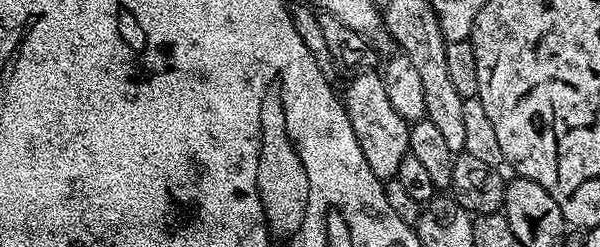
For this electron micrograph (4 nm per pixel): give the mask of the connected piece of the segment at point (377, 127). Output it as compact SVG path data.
M363 71L353 74L349 80L346 93L344 89L344 104L352 131L356 131L356 143L360 143L360 151L364 151L368 167L372 167L372 175L379 177L383 183L397 178L400 159L410 152L410 125L392 107L381 72Z

